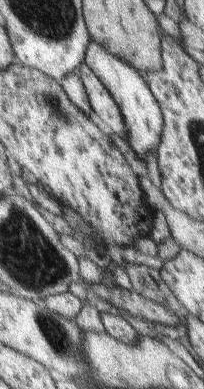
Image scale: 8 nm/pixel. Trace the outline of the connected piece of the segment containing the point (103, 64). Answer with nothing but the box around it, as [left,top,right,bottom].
[85,40,164,161]

